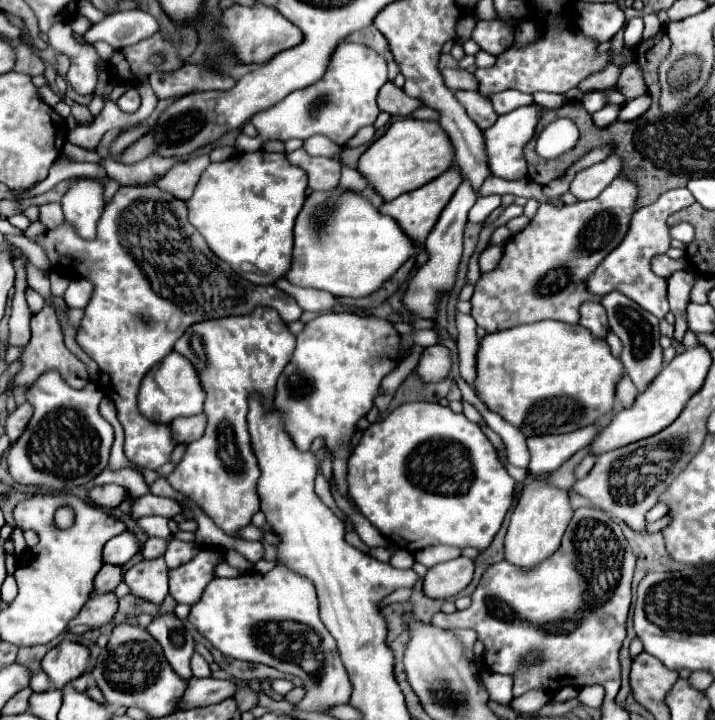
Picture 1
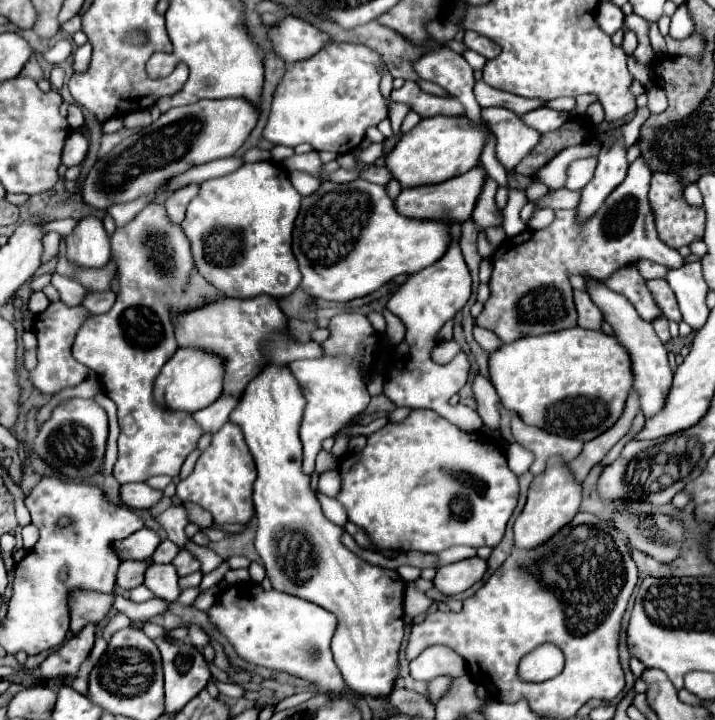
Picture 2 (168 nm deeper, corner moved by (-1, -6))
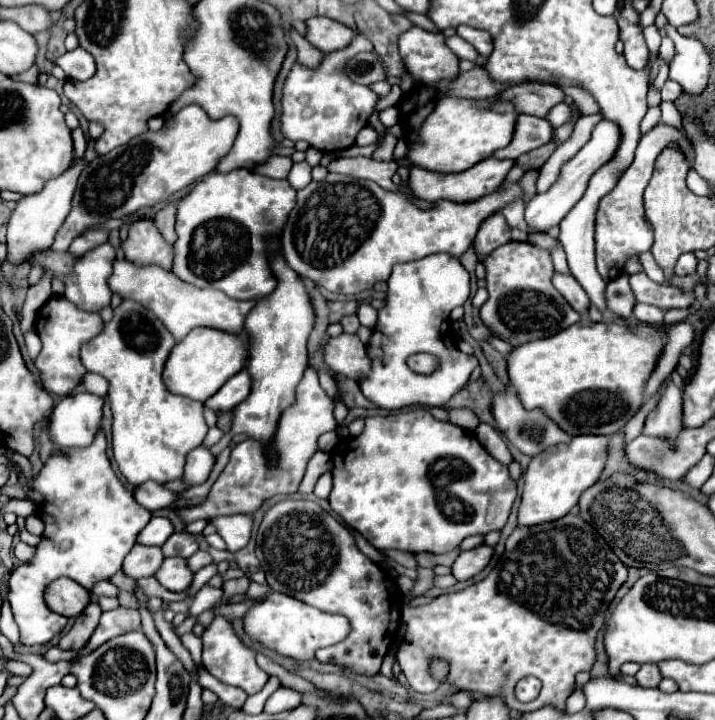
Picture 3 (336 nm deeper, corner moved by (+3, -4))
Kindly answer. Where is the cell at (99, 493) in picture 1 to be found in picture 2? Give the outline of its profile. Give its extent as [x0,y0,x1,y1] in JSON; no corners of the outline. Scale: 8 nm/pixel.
[119,484,163,510]

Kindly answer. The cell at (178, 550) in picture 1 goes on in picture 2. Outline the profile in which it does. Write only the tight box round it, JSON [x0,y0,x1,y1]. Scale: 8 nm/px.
[173,548,201,576]

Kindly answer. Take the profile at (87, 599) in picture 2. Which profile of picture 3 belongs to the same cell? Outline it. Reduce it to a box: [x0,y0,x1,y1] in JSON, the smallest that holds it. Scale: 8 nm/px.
[45,578,91,618]

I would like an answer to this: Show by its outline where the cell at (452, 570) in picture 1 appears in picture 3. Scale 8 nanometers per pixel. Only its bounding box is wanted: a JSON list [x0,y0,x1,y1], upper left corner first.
[451,546,493,582]

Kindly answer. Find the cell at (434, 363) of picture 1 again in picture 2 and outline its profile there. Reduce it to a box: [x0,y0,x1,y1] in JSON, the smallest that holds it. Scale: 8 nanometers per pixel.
[383,224,483,430]

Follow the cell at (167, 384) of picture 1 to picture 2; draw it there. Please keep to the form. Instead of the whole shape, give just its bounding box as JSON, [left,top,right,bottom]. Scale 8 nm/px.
[155,348,225,412]

